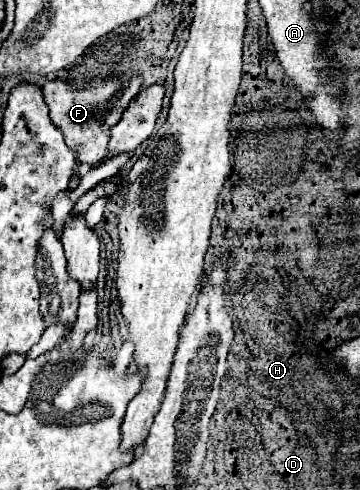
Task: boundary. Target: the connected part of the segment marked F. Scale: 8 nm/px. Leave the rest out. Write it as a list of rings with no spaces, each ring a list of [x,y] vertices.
[[[110,79],[110,81],[92,81],[84,89],[72,89],[64,81],[52,81],[52,83],[46,83],[42,87],[44,101],[50,107],[50,119],[52,119],[52,123],[62,129],[66,145],[72,151],[78,153],[78,159],[82,163],[94,165],[94,163],[98,163],[106,155],[110,131],[102,131],[100,129],[100,125],[104,121],[104,117],[100,115],[100,111],[106,107],[106,103],[110,101],[110,97],[120,89],[120,85],[122,85],[120,79]]]

